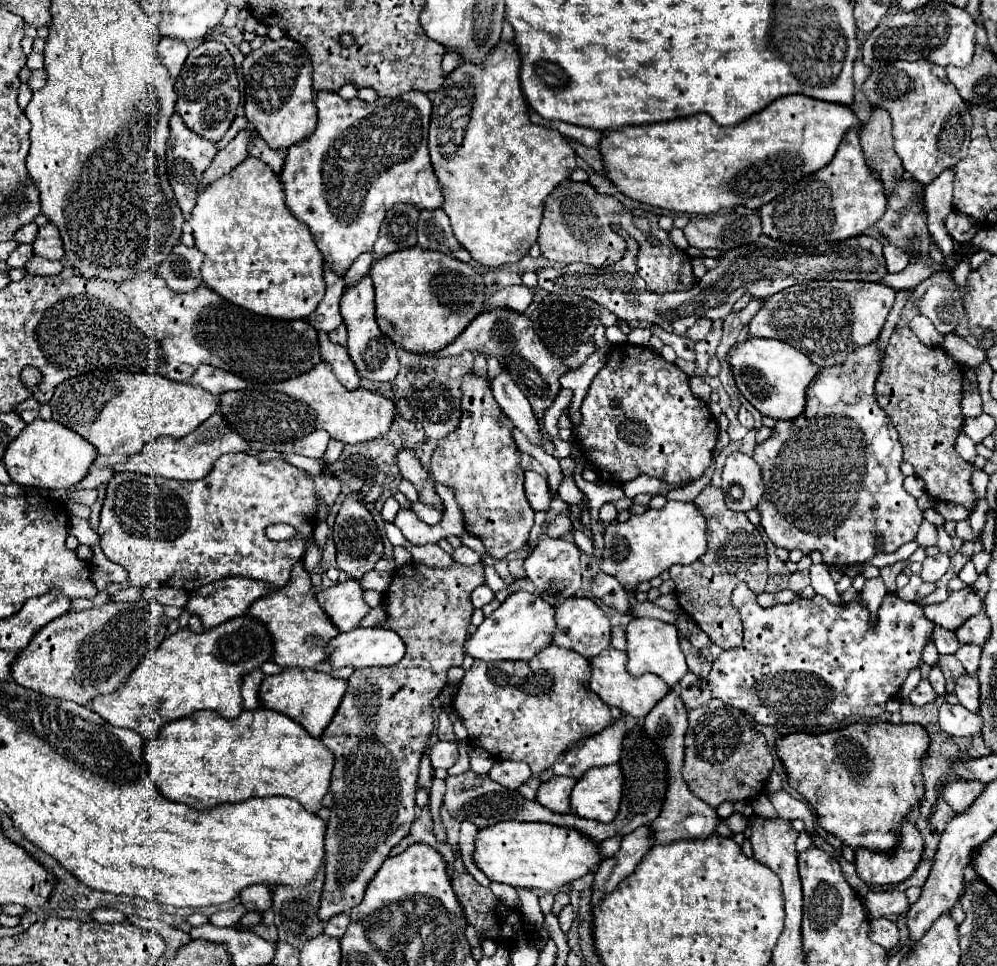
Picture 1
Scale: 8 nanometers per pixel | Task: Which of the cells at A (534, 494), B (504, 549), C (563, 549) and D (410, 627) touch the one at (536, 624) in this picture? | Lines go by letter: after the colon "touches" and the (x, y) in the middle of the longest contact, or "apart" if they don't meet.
A: apart
B: apart
C: touches (544, 599)
D: touches (464, 645)

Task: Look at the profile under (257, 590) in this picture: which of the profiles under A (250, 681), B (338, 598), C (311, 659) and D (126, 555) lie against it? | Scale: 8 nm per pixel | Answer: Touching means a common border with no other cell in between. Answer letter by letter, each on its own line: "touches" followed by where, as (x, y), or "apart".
A: apart
B: apart
C: touches (256, 600)
D: touches (235, 575)

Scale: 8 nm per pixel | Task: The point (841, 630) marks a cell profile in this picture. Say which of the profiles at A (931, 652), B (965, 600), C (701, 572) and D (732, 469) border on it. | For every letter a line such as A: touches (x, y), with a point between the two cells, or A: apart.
A: touches (922, 650)
B: touches (928, 618)
C: touches (738, 611)
D: apart

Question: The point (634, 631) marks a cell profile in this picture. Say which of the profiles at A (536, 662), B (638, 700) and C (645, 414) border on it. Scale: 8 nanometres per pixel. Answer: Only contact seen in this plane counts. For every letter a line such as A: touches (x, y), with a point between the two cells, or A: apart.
A: apart
B: touches (646, 673)
C: apart

